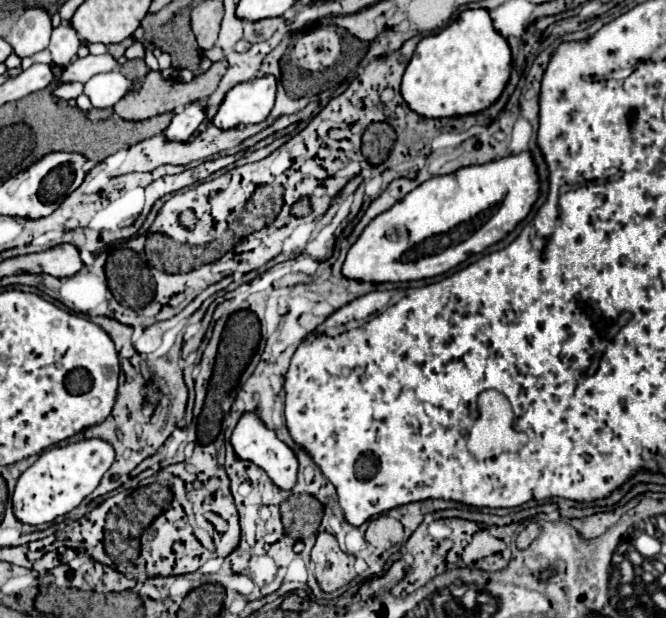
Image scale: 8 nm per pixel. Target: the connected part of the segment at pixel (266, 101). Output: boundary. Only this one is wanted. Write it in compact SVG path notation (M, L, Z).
M260 76L256 80L240 82L226 92L220 110L212 124L218 128L236 128L238 124L256 124L268 118L276 98L276 78Z

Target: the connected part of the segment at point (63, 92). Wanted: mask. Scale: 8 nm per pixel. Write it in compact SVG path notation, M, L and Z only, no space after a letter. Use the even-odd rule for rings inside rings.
M72 82L72 84L60 84L60 86L54 90L54 94L56 94L58 98L70 100L70 98L78 98L78 96L82 94L82 90L84 90L84 84Z

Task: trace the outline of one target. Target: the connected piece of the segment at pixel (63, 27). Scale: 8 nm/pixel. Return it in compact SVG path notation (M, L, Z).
M64 22L58 28L54 28L52 40L50 40L50 46L48 46L54 66L66 68L72 62L72 58L76 56L78 48L80 48L80 38L70 24Z

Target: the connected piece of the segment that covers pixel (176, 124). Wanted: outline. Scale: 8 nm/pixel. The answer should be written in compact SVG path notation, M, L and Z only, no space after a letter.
M186 106L180 114L176 112L176 116L172 118L170 126L164 130L166 140L176 140L176 142L184 142L188 136L194 134L194 130L200 126L200 122L206 118L206 112L198 106Z

